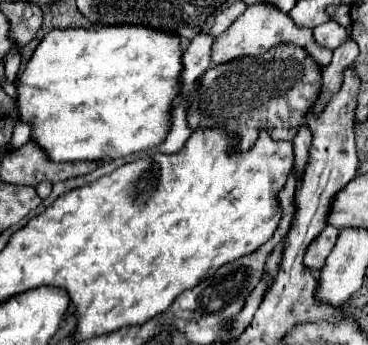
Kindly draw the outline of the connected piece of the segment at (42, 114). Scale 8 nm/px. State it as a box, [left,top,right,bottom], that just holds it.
[17,27,181,163]

